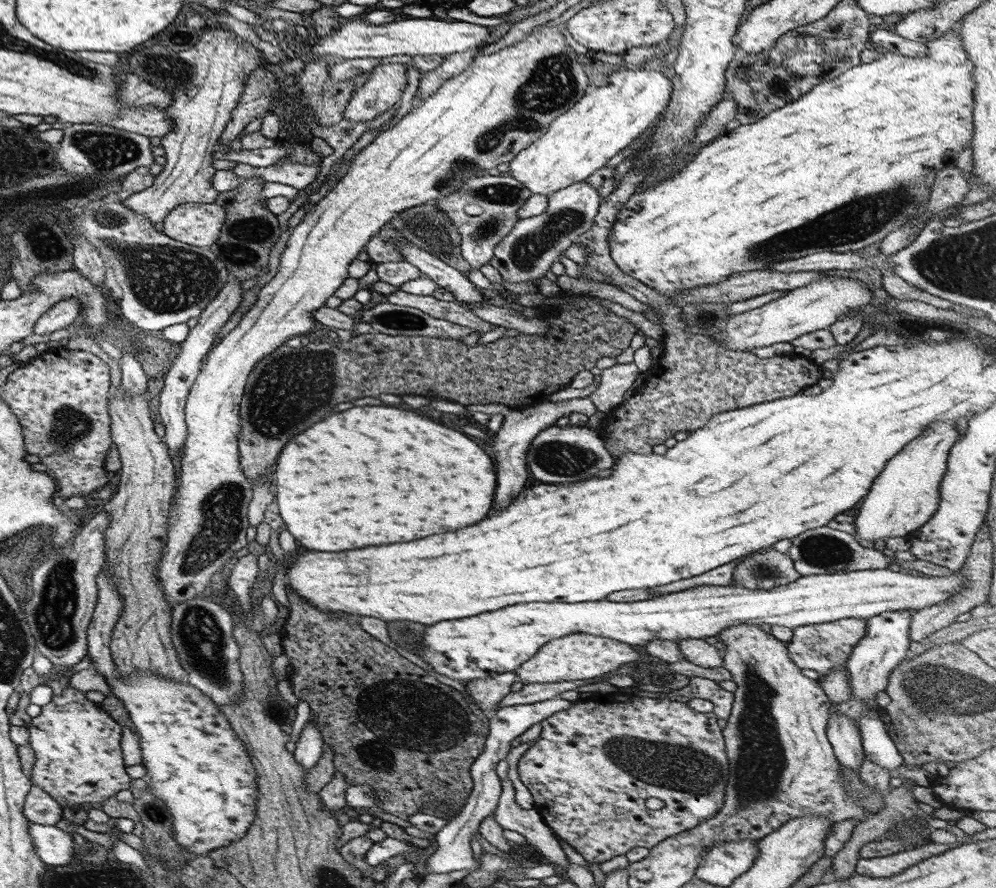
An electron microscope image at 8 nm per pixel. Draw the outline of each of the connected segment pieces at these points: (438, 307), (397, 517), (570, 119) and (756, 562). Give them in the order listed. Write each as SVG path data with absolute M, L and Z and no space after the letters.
M397 289L387 294L387 302L399 306L408 306L409 308L416 308L431 318L438 318L446 320L459 326L465 326L471 330L479 330L479 332L491 332L494 324L491 324L481 317L475 316L471 311L461 307L457 301L443 301L429 296L419 296L416 294L409 294L403 290Z
M353 406L345 412L327 416L325 420L319 420L317 424L309 426L301 434L293 436L279 452L277 464L275 464L275 504L277 504L277 514L283 518L285 530L293 534L297 542L301 542L309 550L319 550L319 552L339 552L339 550L351 550L351 548L361 548L361 546L377 546L377 544L389 544L389 542L405 542L405 540L417 540L423 536L439 534L439 532L449 532L457 530L463 526L469 526L481 518L487 516L493 504L493 492L495 492L495 468L491 458L467 436L445 428L441 424L435 424L427 418L417 416L415 412L391 408L391 406Z
M664 55L640 65L635 70L616 68L615 72L607 72L607 86L597 88L593 92L583 94L569 112L564 112L551 121L551 126L539 139L534 140L528 147L522 148L508 162L509 172L517 182L521 182L531 195L537 194L548 198L551 194L562 190L568 185L582 182L597 168L601 168L617 152L623 150L639 134L645 132L659 113L665 110L671 98L671 79L666 78L662 70L665 67Z
M774 549L753 552L737 558L731 571L736 586L748 589L770 589L799 578L789 554Z

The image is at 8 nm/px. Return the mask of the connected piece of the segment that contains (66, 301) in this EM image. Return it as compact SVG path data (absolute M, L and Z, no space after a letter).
M65 297L57 301L35 321L32 332L43 335L59 328L67 328L77 318L79 308L79 299L75 297Z

